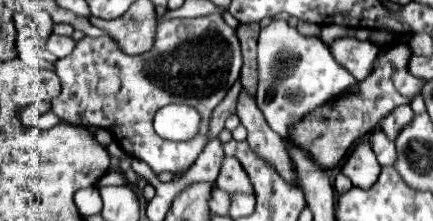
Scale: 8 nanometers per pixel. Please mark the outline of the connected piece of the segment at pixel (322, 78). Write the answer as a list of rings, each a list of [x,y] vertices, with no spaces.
[[[273,19],[259,33],[257,45],[257,105],[263,111],[269,127],[283,139],[289,137],[289,127],[315,107],[343,95],[355,85],[351,73],[335,63],[331,51],[319,37],[301,35],[285,19]]]

